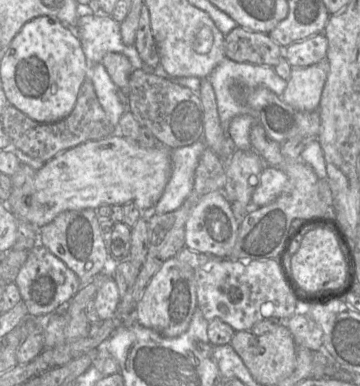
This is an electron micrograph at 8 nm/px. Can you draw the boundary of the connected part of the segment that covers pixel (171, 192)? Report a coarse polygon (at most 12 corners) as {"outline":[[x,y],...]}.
{"outline":[[203,140],[169,150],[171,173],[147,221],[180,208],[191,192]]}

